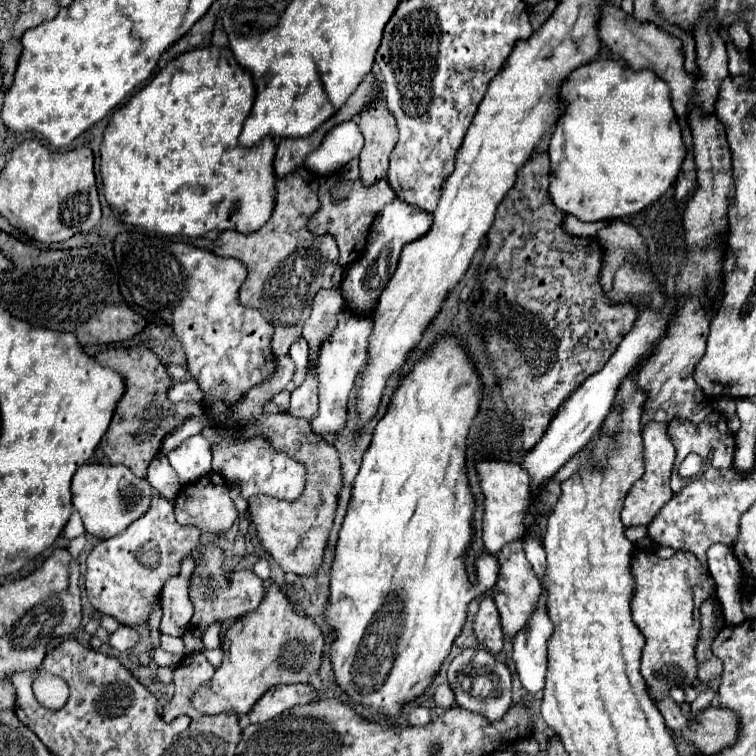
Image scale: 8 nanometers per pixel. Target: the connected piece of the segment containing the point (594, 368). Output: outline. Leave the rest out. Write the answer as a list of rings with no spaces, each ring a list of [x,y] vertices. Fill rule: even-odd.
[[[536,152],[518,172],[516,184],[498,206],[494,224],[488,232],[488,250],[480,264],[484,298],[476,304],[474,320],[484,324],[484,340],[490,366],[494,368],[508,410],[520,420],[524,430],[524,448],[530,450],[548,430],[558,408],[570,394],[592,374],[604,368],[616,346],[630,332],[638,318],[634,304],[610,304],[600,286],[600,268],[604,248],[596,238],[570,236],[562,222],[564,212],[556,208],[548,192],[550,158],[546,152]]]

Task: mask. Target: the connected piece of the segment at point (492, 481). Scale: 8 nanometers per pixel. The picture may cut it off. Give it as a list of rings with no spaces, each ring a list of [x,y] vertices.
[[[482,460],[476,464],[476,472],[480,478],[480,486],[486,496],[486,512],[484,512],[484,546],[490,554],[500,552],[500,548],[508,542],[514,542],[526,534],[524,516],[532,502],[530,476],[518,462],[504,460]]]

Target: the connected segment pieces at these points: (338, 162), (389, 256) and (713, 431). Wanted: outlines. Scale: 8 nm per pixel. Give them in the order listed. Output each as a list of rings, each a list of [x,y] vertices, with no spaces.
[[[348,120],[324,136],[320,148],[316,152],[310,152],[310,156],[304,160],[304,166],[316,174],[328,176],[356,158],[362,150],[362,144],[364,138],[358,124],[354,120]]]
[[[398,198],[392,204],[386,204],[382,208],[380,216],[376,216],[376,220],[372,222],[364,254],[360,256],[360,260],[356,260],[356,264],[344,268],[340,294],[342,294],[342,298],[350,310],[358,310],[352,314],[372,316],[370,310],[376,308],[376,300],[380,298],[380,292],[386,288],[388,280],[396,272],[402,246],[424,236],[430,230],[430,226],[432,226],[432,214],[428,214],[428,212],[424,212],[412,204],[404,204]]]
[[[710,412],[710,416],[706,416],[706,420],[702,420],[700,424],[692,424],[690,420],[684,420],[684,418],[676,418],[670,422],[668,426],[668,434],[676,446],[676,462],[674,462],[674,468],[672,468],[672,492],[680,492],[684,486],[686,486],[686,480],[680,480],[678,476],[678,466],[682,464],[682,460],[690,454],[690,452],[698,452],[706,462],[708,466],[712,468],[732,468],[732,460],[734,460],[734,450],[736,450],[736,444],[734,444],[734,434],[730,432],[728,424],[726,424],[726,418],[720,414],[720,412]]]

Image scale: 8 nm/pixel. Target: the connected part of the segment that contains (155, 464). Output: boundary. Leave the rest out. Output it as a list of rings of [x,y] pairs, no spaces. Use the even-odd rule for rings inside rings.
[[[160,454],[156,456],[156,460],[152,460],[152,464],[148,466],[148,476],[146,480],[152,484],[152,488],[160,494],[166,496],[168,502],[176,502],[176,496],[182,488],[176,472],[172,470],[172,466],[166,462],[166,456]]]

